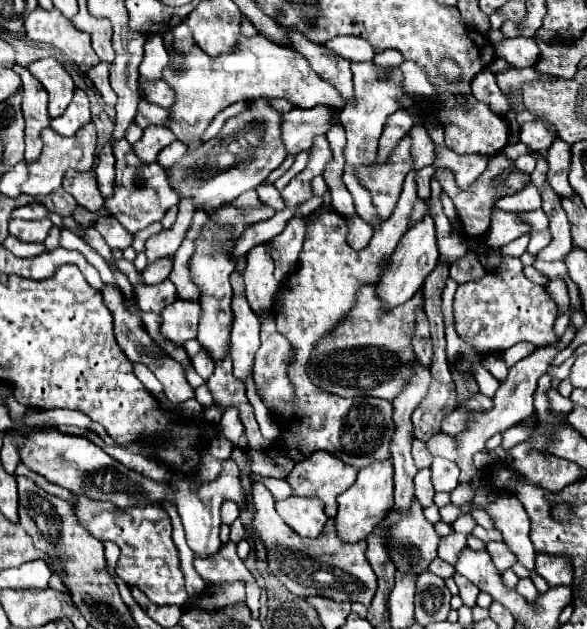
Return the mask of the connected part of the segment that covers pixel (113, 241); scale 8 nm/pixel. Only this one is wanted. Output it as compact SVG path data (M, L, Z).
M97 218L93 222L93 228L103 236L103 240L107 242L109 248L117 248L117 250L123 250L131 244L131 234L115 220L115 218Z

